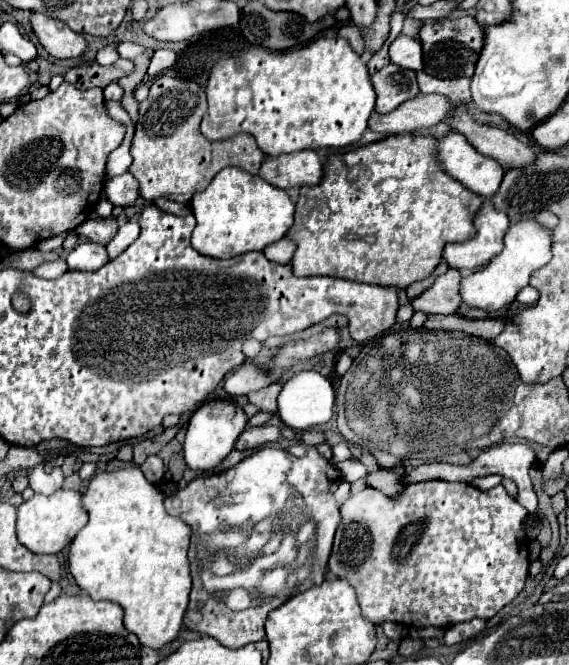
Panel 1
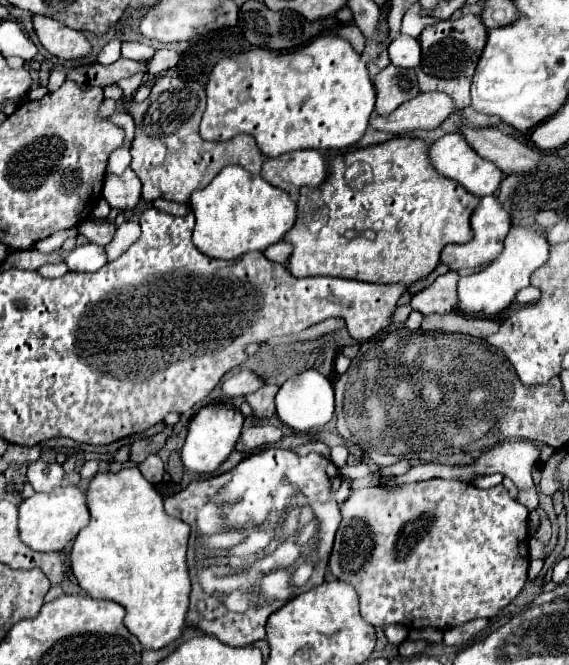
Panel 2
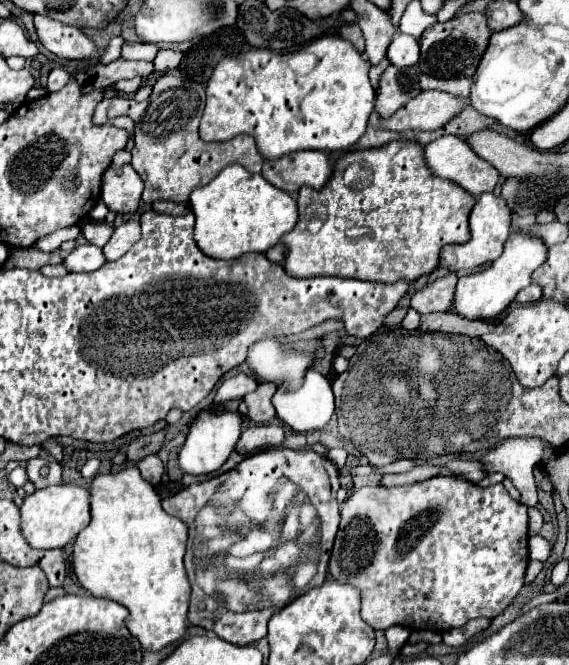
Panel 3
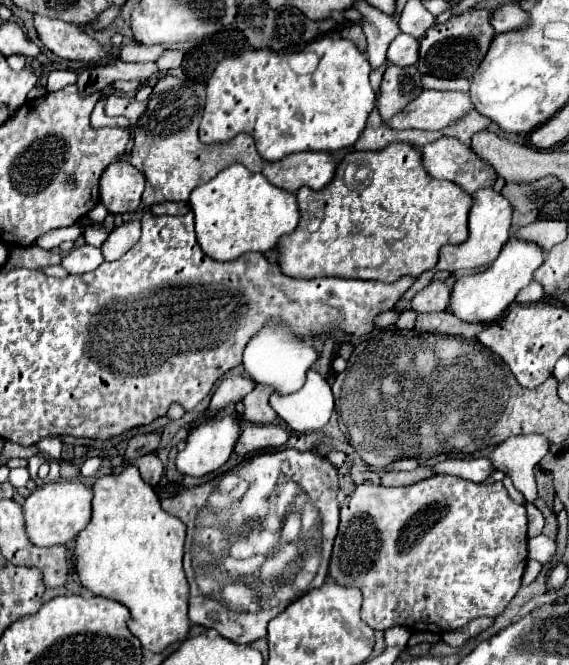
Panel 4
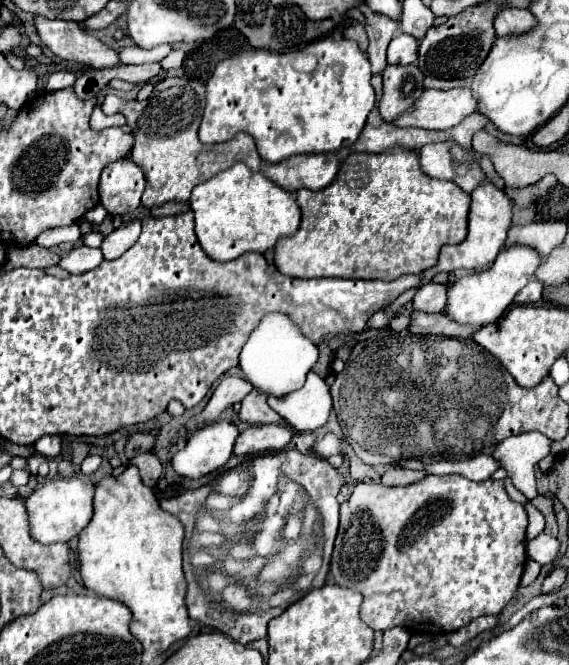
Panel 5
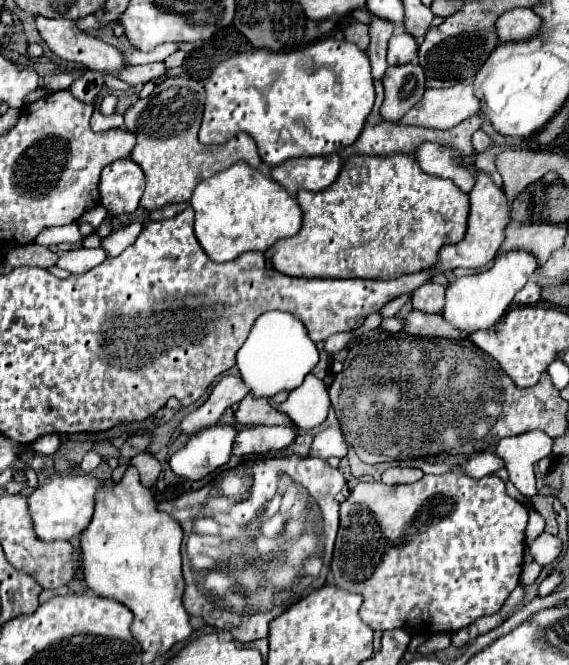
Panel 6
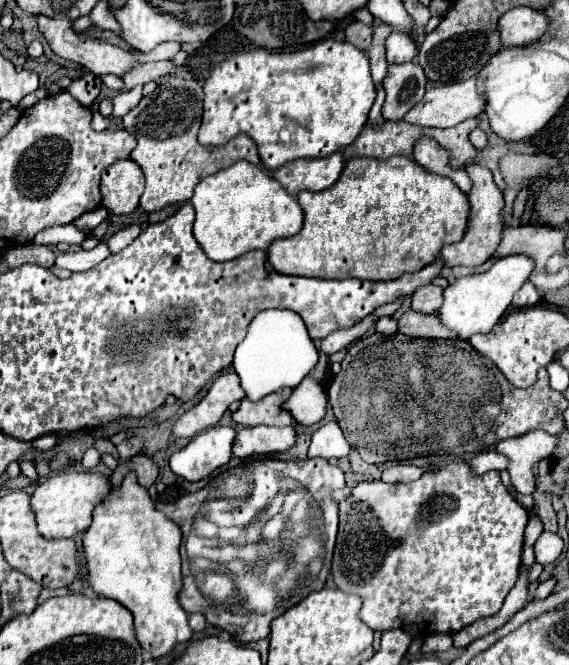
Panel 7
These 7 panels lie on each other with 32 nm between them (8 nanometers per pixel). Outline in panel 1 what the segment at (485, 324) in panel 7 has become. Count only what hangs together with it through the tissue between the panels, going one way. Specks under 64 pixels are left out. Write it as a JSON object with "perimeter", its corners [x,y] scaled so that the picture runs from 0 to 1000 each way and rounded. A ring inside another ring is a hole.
{"perimeter":[[[917,331],[917,334],[896,337],[886,355],[886,376],[872,382],[854,403],[812,418],[812,454],[826,463],[847,463],[858,469],[868,469],[900,457],[907,442],[921,430],[928,430],[935,409],[963,397],[963,391],[970,388],[967,370],[970,370],[970,349],[960,340],[946,337],[942,331]]]}

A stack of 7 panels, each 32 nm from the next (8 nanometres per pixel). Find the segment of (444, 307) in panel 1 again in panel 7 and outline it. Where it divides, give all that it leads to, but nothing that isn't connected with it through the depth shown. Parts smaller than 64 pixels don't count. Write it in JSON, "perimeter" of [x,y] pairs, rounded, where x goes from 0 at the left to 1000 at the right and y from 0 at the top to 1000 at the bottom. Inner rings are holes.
{"perimeter":[[[749,427],[724,442],[724,466],[745,472],[766,472],[777,457],[777,433],[766,427]]]}

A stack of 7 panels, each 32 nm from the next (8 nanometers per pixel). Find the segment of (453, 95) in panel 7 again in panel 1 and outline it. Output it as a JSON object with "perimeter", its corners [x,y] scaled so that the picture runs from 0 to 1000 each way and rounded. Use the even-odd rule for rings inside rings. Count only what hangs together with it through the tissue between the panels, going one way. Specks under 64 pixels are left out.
{"perimeter":[[[735,141],[731,147],[703,156],[682,171],[657,168],[650,174],[650,192],[675,202],[707,202],[707,198],[735,198],[770,186],[787,174],[794,156],[784,144],[773,141]]]}

